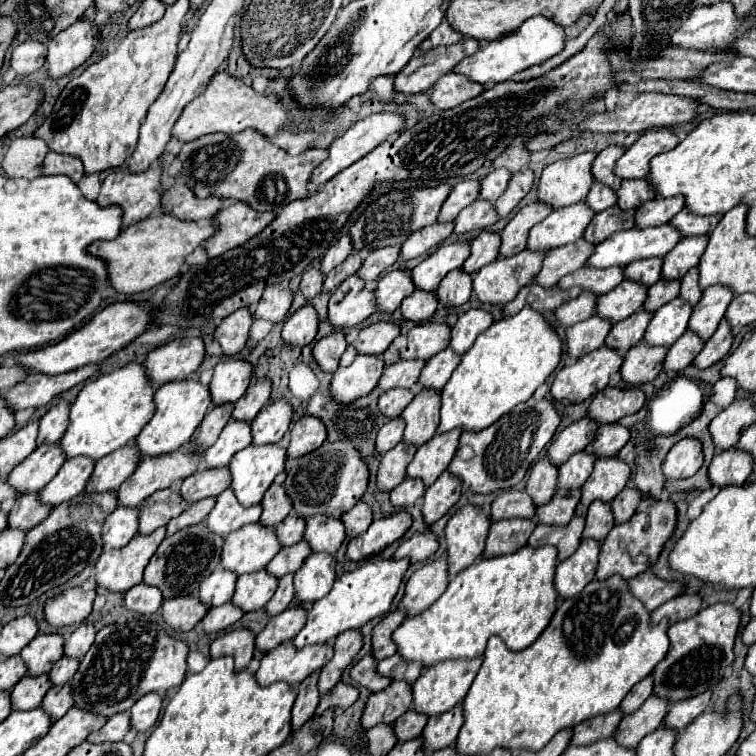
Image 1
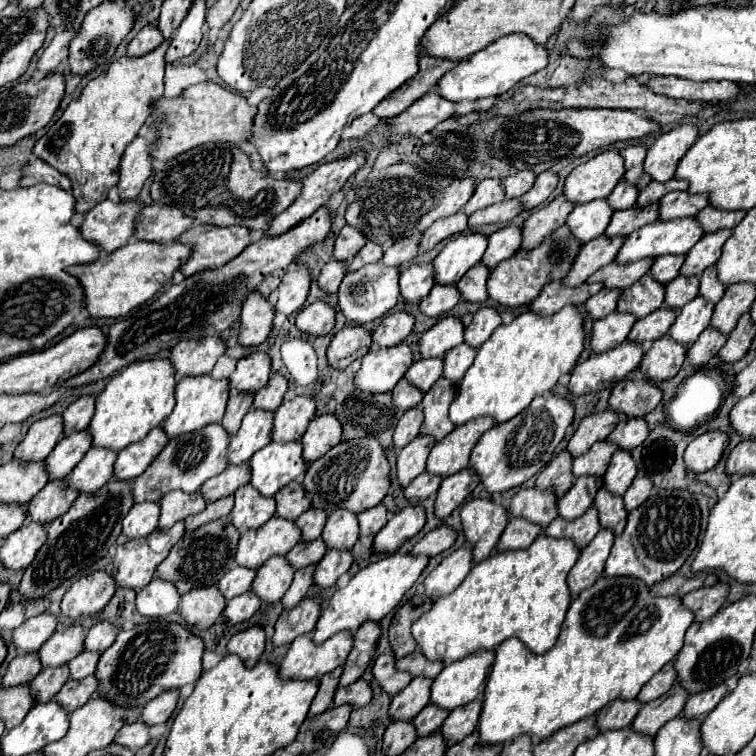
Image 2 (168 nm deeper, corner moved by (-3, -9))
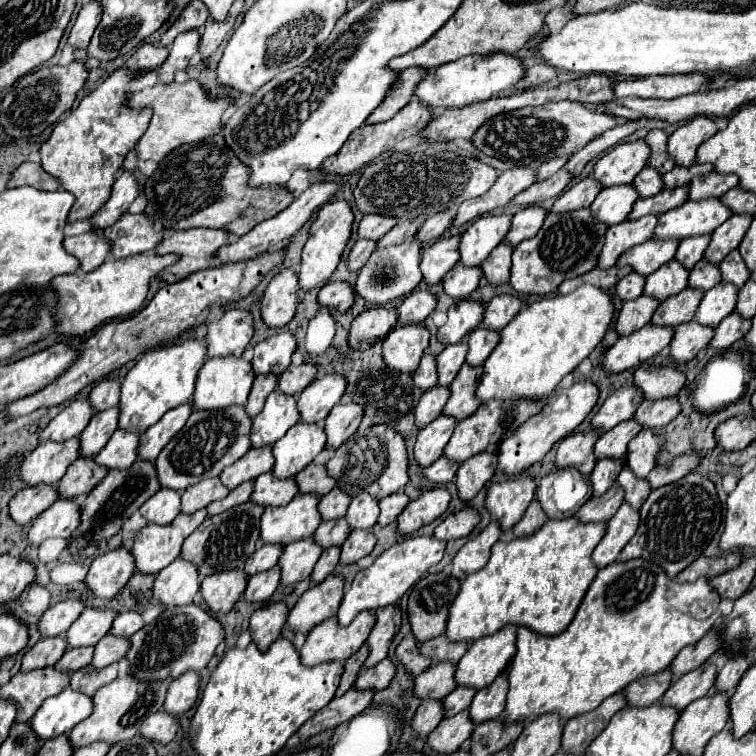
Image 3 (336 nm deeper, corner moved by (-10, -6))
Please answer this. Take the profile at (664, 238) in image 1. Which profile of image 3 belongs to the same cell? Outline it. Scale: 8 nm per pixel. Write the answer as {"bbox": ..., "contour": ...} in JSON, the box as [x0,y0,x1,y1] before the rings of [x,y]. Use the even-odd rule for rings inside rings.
{"bbox":[652,199,732,241],"contour":[[[718,199],[686,201],[684,205],[670,209],[668,213],[658,217],[652,239],[682,241],[696,235],[710,235],[730,215],[732,211],[728,211],[728,207]]]}

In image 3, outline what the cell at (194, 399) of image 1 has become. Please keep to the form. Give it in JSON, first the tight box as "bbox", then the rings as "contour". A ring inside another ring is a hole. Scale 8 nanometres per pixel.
{"bbox":[192,355,254,411],"contour":[[[234,355],[208,359],[196,377],[192,409],[194,411],[216,411],[216,409],[232,407],[232,405],[244,405],[248,399],[252,381],[254,381],[254,371],[252,371],[250,361],[244,361],[242,357],[234,357]]]}

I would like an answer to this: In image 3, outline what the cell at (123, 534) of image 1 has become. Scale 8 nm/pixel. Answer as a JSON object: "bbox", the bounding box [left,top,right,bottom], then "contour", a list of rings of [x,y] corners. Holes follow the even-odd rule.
{"bbox":[140,489,180,525],"contour":[[[160,489],[140,507],[140,515],[148,523],[156,525],[172,523],[178,513],[180,513],[180,493],[172,489]]]}

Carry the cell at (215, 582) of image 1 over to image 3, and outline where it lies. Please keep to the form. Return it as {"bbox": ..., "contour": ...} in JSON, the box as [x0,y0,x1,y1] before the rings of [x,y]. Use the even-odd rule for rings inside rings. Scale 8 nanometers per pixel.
{"bbox":[244,545,282,577],"contour":[[[262,545],[262,547],[258,547],[252,553],[252,557],[246,561],[244,573],[248,577],[252,577],[256,573],[262,573],[262,571],[272,569],[278,563],[280,553],[282,553],[282,545]]]}

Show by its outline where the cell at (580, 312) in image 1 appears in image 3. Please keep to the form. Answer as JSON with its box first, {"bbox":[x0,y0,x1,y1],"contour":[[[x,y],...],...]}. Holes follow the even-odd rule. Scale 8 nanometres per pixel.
{"bbox":[614,273,644,301],"contour":[[[630,273],[620,283],[616,283],[614,293],[620,301],[630,301],[642,295],[642,287],[644,287],[644,277],[638,273]]]}

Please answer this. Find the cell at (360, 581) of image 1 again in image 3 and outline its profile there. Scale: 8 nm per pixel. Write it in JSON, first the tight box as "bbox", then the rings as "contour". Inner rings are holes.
{"bbox":[336,537,446,625],"contour":[[[408,537],[408,539],[392,545],[368,569],[358,571],[350,589],[344,593],[342,605],[336,615],[338,623],[348,625],[362,611],[374,611],[374,609],[398,603],[400,597],[422,577],[422,573],[426,573],[434,563],[438,563],[442,559],[444,547],[446,547],[446,543],[442,543],[434,537]]]}

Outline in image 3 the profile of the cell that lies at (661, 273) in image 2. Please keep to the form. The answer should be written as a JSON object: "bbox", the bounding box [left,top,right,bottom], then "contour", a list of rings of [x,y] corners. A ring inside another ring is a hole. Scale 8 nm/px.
{"bbox":[674,235,710,269],"contour":[[[700,235],[700,237],[688,237],[684,241],[680,241],[678,251],[674,255],[676,261],[680,261],[684,265],[684,269],[692,269],[704,255],[704,249],[710,243],[710,235]]]}

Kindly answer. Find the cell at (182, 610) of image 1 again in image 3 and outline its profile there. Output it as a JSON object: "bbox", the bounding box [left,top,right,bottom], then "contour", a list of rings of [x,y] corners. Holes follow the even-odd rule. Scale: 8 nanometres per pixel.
{"bbox":[200,571,248,617],"contour":[[[224,571],[206,577],[200,585],[200,593],[204,597],[208,611],[216,617],[226,615],[242,597],[246,583],[248,579],[242,571]]]}

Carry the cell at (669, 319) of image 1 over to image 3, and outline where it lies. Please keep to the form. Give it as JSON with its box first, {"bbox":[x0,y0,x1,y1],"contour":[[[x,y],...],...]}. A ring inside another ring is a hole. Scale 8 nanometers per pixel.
{"bbox":[694,281,738,327],"contour":[[[724,281],[718,283],[716,287],[704,293],[696,309],[694,321],[704,327],[716,327],[726,315],[734,311],[736,295],[738,295],[738,289],[732,283],[724,283]]]}

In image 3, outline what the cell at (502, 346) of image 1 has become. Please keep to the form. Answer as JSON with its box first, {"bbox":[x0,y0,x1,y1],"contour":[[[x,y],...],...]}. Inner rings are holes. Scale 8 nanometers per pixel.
{"bbox":[476,285,614,403],"contour":[[[582,285],[576,291],[568,295],[548,295],[542,297],[540,301],[524,307],[508,327],[500,331],[500,343],[494,347],[490,357],[482,365],[482,377],[478,381],[476,397],[480,403],[486,403],[490,399],[540,399],[548,397],[558,383],[562,381],[564,375],[572,373],[582,359],[586,359],[594,347],[602,341],[610,321],[614,315],[614,305],[612,299],[606,291],[592,287],[592,285]]]}

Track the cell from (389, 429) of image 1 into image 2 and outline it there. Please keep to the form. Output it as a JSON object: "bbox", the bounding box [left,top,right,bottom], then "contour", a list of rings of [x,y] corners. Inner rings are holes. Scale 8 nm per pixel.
{"bbox":[393,406,423,448],"contour":[[[421,406],[409,408],[409,410],[401,416],[401,420],[399,420],[397,428],[395,428],[395,436],[393,436],[393,438],[395,438],[395,446],[397,446],[397,448],[403,448],[403,446],[407,446],[413,438],[417,438],[421,424],[423,424],[423,410],[421,410]]]}

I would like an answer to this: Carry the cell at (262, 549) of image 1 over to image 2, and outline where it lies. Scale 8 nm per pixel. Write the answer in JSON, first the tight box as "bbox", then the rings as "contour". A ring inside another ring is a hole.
{"bbox":[237,516,301,568],"contour":[[[273,516],[257,530],[249,530],[241,536],[237,546],[237,564],[247,568],[259,568],[275,554],[287,554],[301,540],[301,530],[293,520]]]}

